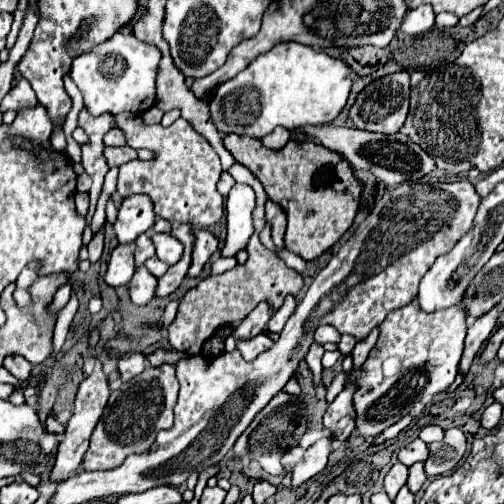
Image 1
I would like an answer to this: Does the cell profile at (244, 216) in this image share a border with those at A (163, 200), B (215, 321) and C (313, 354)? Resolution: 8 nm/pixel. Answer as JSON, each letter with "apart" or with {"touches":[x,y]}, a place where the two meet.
{"A":{"touches":[225,209]},"B":{"touches":[252,209]},"C":"apart"}

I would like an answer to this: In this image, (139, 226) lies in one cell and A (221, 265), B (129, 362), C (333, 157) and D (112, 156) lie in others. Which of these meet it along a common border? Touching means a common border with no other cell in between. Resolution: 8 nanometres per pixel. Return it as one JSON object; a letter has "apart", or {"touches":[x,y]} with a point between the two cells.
{"A":"apart","B":"apart","C":"apart","D":"apart"}

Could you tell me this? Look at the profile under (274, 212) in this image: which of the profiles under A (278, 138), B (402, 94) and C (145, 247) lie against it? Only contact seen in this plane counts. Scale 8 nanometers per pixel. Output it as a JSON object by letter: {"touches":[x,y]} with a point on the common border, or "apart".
{"A":"apart","B":"apart","C":"apart"}

